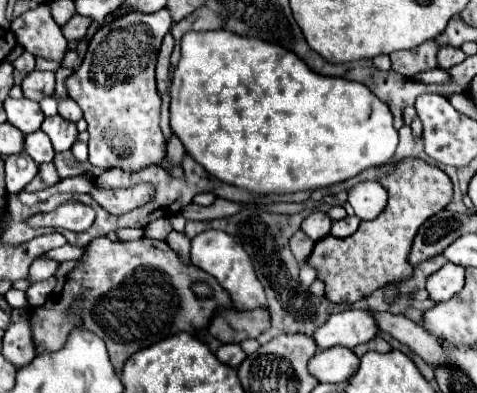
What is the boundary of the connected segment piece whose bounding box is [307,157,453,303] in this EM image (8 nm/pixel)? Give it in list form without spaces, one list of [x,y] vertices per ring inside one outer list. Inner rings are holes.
[[[409,157],[409,159],[399,161],[397,169],[391,175],[381,177],[379,183],[383,187],[387,187],[387,191],[389,191],[389,201],[387,201],[387,207],[381,211],[381,215],[375,217],[373,221],[361,221],[359,229],[345,239],[331,237],[331,235],[319,239],[315,243],[311,255],[307,257],[307,263],[317,271],[317,279],[325,283],[325,297],[333,303],[355,303],[363,297],[369,297],[373,291],[377,291],[389,283],[407,281],[413,275],[413,265],[409,263],[409,253],[411,253],[415,233],[431,215],[445,209],[453,199],[453,183],[451,183],[449,175],[443,173],[439,167],[429,165],[421,159]]]

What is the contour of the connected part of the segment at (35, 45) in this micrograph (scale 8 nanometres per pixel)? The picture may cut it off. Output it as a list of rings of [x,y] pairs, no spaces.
[[[41,3],[11,21],[11,31],[15,31],[17,41],[35,57],[61,63],[69,51],[69,43],[61,35],[59,25],[55,25],[47,3]]]

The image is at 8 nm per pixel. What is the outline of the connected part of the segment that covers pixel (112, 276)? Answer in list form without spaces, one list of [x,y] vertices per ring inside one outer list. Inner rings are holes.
[[[97,237],[85,247],[81,259],[61,263],[55,279],[57,287],[53,291],[53,301],[47,301],[37,309],[29,309],[37,355],[61,349],[67,343],[69,333],[75,327],[83,327],[105,341],[117,375],[121,373],[123,363],[139,349],[181,331],[197,333],[209,325],[221,307],[235,309],[229,293],[215,277],[197,269],[193,263],[181,261],[165,241],[147,237],[137,241],[111,241],[107,237]],[[193,281],[207,281],[215,291],[213,297],[205,301],[197,299],[191,291]],[[83,287],[89,287],[89,293],[85,295],[81,317],[67,317],[65,311]]]

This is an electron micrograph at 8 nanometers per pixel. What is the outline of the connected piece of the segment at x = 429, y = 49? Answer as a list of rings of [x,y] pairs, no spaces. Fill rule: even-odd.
[[[427,41],[415,49],[405,49],[405,51],[395,51],[391,53],[391,63],[393,63],[393,71],[403,75],[403,77],[415,77],[423,71],[435,69],[435,53],[437,53],[437,45],[435,41]]]

